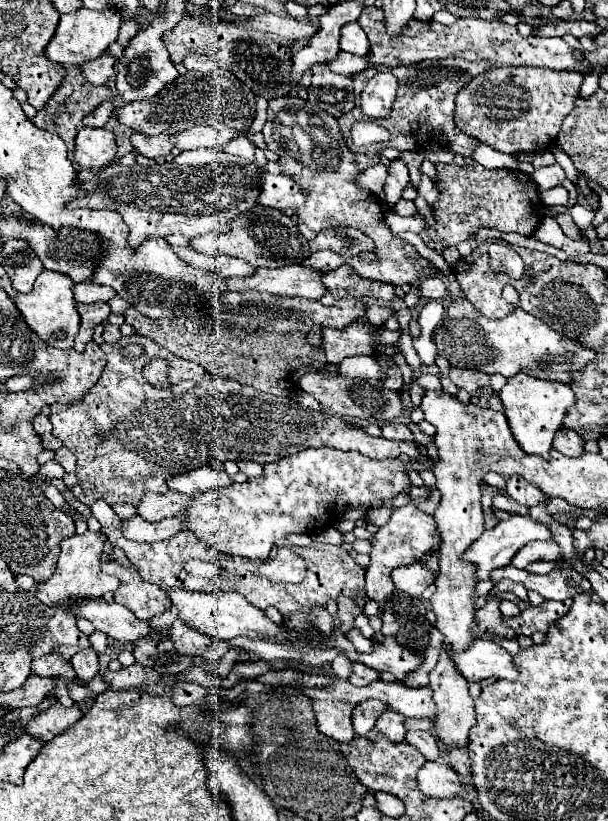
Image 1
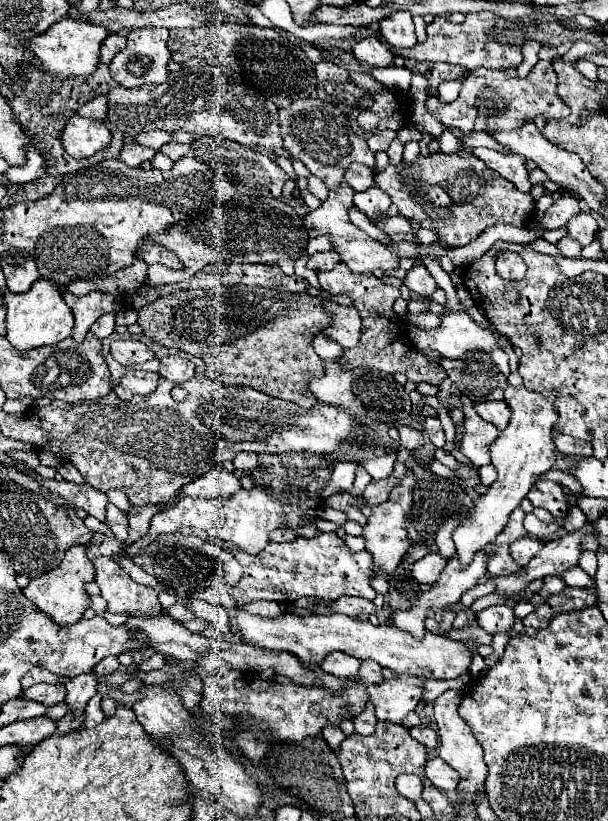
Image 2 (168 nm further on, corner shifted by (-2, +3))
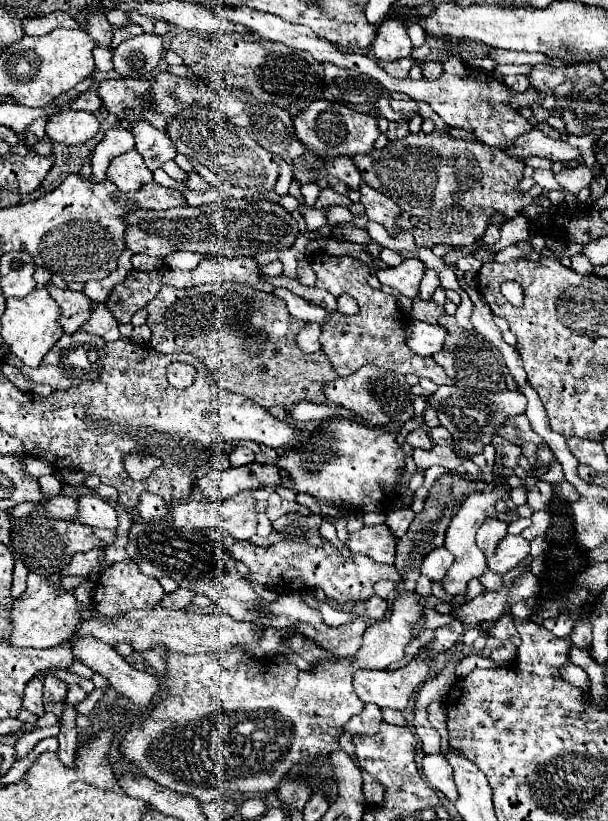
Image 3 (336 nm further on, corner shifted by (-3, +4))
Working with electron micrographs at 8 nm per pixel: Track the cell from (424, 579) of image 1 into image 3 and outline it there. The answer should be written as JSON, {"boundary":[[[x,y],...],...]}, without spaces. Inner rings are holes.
{"boundary":[[[435,548],[435,550],[431,550],[429,554],[427,554],[427,558],[423,560],[423,564],[421,564],[421,574],[423,576],[427,576],[429,580],[443,580],[445,578],[445,574],[447,574],[447,570],[449,570],[449,566],[453,564],[453,554],[449,552],[449,550],[445,550],[445,548]]]}

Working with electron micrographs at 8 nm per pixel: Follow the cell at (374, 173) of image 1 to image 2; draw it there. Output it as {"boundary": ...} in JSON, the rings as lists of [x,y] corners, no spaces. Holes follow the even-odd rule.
{"boundary":[[[350,163],[350,167],[344,173],[344,179],[354,191],[366,191],[374,187],[374,169],[362,163]]]}

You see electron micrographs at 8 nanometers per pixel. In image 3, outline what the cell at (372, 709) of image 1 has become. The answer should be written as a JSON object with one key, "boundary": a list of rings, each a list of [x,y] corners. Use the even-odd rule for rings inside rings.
{"boundary":[[[367,704],[361,714],[353,716],[345,724],[345,730],[349,734],[369,734],[371,736],[379,732],[379,724],[381,724],[381,708]]]}

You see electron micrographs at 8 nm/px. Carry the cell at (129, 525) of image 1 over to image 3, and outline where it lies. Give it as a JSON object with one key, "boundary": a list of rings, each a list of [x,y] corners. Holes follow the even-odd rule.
{"boundary":[[[81,496],[79,498],[79,514],[73,520],[81,522],[81,524],[87,524],[87,526],[107,528],[107,530],[117,528],[115,508],[99,496]]]}

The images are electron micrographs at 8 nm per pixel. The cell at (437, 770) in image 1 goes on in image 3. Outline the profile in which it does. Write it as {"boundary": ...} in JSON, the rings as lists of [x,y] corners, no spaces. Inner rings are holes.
{"boundary":[[[427,754],[421,762],[421,772],[431,788],[443,792],[451,802],[455,802],[457,790],[451,778],[451,766],[441,754]]]}

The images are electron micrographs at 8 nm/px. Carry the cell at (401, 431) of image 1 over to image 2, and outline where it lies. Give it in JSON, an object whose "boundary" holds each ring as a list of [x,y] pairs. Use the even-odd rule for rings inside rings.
{"boundary":[[[400,427],[400,445],[406,447],[408,451],[418,451],[424,445],[424,437],[420,431],[412,427]]]}

